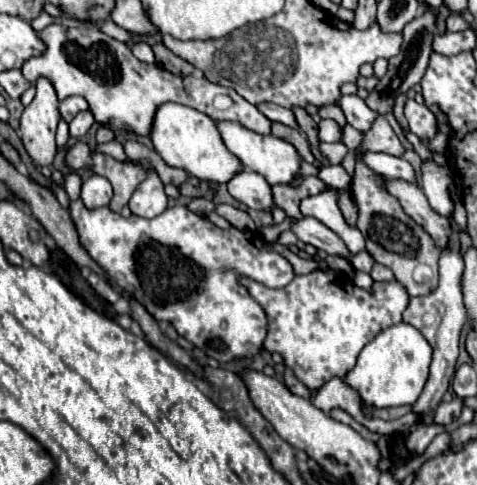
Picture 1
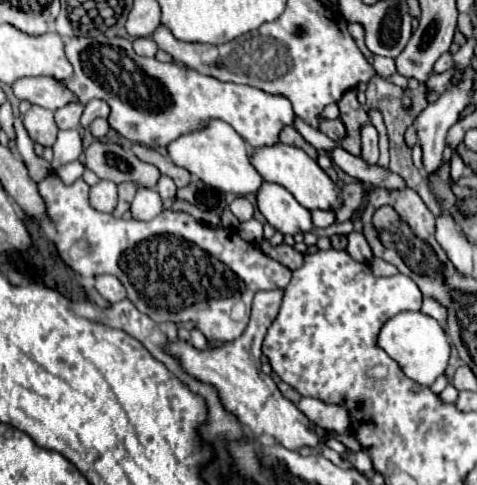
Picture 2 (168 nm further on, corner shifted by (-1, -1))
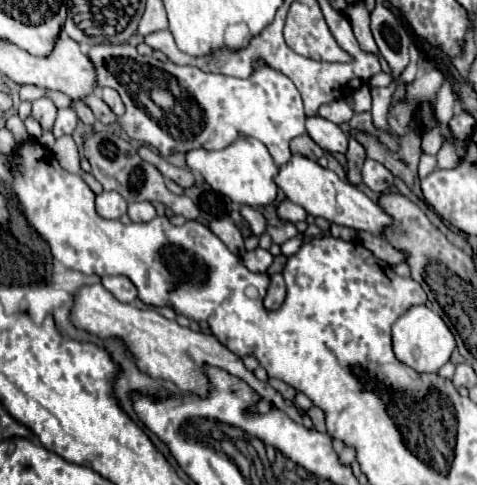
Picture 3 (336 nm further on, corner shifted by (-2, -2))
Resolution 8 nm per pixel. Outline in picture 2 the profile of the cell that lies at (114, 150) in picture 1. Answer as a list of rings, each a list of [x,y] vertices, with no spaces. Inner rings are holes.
[[[138,189],[130,211],[134,219],[150,221],[162,211],[162,199],[154,189]]]

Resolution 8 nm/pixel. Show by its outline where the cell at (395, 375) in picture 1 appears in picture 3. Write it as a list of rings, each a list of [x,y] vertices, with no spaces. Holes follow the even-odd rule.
[[[413,306],[407,314],[403,314],[393,324],[393,352],[395,358],[407,366],[411,366],[415,372],[437,372],[443,364],[449,362],[451,352],[455,350],[455,338],[447,324],[427,306]]]

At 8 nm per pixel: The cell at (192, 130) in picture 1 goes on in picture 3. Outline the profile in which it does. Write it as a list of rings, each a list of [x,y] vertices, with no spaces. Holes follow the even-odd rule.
[[[243,136],[223,150],[195,148],[189,150],[185,156],[187,156],[187,166],[193,172],[199,172],[213,190],[225,194],[233,202],[247,206],[265,206],[275,202],[277,184],[273,182],[273,176],[277,174],[277,166],[269,156],[267,148],[259,140]]]

